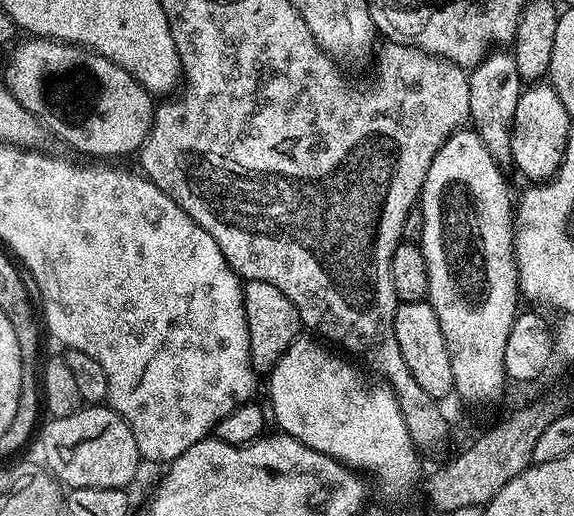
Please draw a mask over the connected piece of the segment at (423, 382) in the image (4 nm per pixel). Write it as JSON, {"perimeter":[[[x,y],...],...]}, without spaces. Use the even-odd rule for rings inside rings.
{"perimeter":[[[419,300],[418,302],[397,303],[394,314],[394,334],[398,338],[398,347],[402,349],[402,359],[406,361],[406,367],[410,374],[414,374],[418,386],[430,394],[437,402],[444,402],[444,399],[455,393],[456,383],[454,382],[454,370],[450,367],[450,350],[446,350],[446,338],[442,338],[442,326],[438,326],[438,314],[434,314],[432,305]]]}

